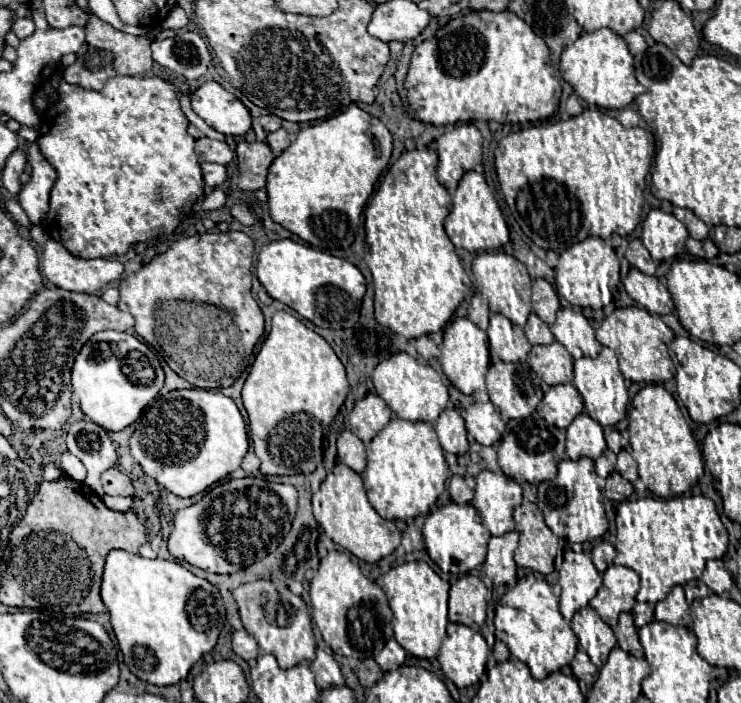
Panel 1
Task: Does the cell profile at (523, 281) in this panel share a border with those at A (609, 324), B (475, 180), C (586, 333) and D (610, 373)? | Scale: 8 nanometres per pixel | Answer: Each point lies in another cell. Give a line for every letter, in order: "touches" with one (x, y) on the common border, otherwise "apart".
A: apart
B: touches (484, 251)
C: apart
D: apart

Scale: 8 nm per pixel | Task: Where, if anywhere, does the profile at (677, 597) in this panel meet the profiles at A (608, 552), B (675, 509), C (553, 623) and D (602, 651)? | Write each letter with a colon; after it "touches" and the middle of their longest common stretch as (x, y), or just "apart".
A: apart
B: touches (668, 593)
C: apart
D: apart

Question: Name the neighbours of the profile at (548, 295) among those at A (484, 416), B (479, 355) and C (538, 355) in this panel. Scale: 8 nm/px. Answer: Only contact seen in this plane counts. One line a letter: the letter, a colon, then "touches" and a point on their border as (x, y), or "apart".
A: apart
B: apart
C: apart

